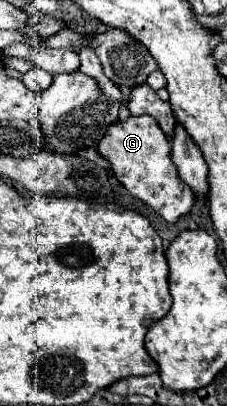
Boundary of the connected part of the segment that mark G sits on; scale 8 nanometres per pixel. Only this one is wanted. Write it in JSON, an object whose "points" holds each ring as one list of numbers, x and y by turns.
{"points":[[130,116,122,124,112,124,98,144,98,152,112,164,114,176,124,188,154,208,166,222,174,224,180,216,194,208,196,196,178,176,178,170,170,158,170,142,152,116]]}

